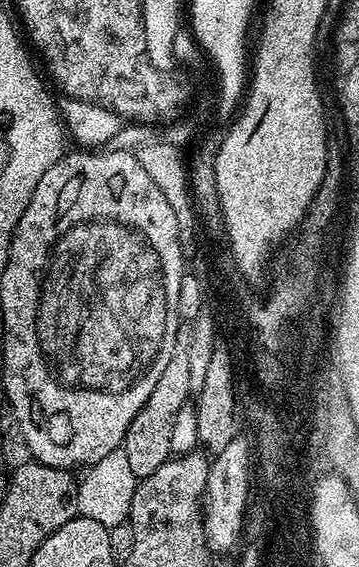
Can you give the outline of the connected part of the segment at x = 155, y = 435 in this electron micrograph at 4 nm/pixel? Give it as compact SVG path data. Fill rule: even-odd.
M178 326L175 353L171 353L167 369L163 369L155 389L151 389L151 397L147 397L143 409L135 413L135 421L131 421L125 434L123 450L127 453L131 473L135 473L139 481L155 473L155 469L159 469L159 465L163 465L171 457L171 428L175 426L175 416L179 409L183 409L190 402L190 361L187 358L189 332L188 326Z

